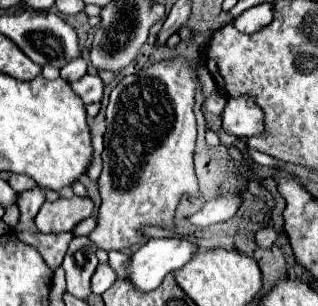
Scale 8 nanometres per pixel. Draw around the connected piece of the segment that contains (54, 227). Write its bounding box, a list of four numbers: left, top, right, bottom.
[35,198,93,234]

